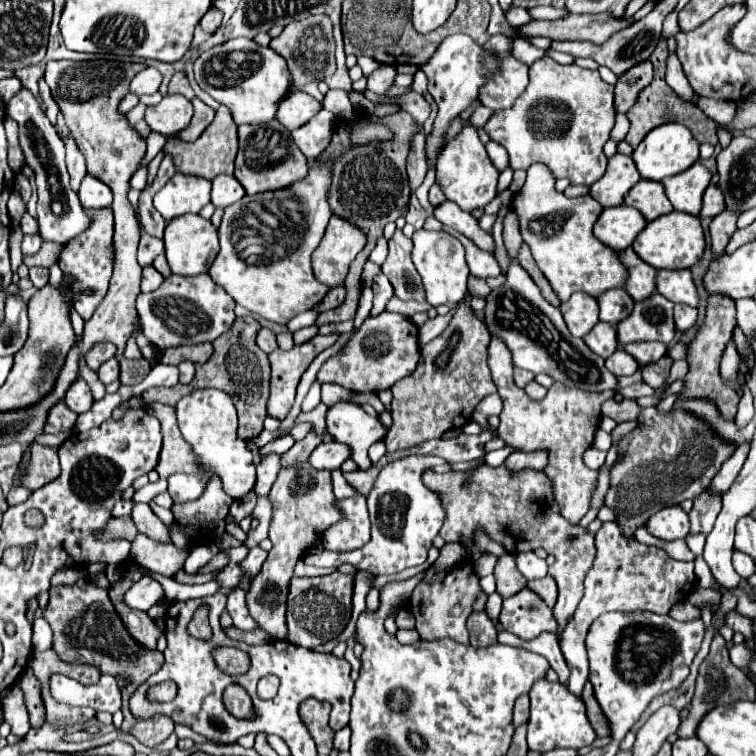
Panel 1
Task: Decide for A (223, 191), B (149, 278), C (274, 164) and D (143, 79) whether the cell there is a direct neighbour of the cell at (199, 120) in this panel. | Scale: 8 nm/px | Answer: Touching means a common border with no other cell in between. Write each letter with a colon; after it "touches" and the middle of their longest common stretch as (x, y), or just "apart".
A: apart
B: apart
C: apart
D: apart

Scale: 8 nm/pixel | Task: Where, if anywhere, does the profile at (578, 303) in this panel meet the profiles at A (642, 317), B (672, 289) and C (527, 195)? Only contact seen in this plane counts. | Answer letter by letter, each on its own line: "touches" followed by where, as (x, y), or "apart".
A: apart
B: apart
C: touches (582, 292)

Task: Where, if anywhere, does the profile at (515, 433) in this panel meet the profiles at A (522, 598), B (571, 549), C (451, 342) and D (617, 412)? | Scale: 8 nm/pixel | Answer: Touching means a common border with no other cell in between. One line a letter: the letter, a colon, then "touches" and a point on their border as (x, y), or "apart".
A: apart
B: touches (556, 501)
C: touches (488, 365)
D: touches (602, 403)

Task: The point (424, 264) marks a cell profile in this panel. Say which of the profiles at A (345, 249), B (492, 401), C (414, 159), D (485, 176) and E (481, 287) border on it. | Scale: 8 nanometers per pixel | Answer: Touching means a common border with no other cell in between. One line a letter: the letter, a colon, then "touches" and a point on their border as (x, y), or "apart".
A: apart
B: apart
C: apart
D: apart
E: touches (467, 284)

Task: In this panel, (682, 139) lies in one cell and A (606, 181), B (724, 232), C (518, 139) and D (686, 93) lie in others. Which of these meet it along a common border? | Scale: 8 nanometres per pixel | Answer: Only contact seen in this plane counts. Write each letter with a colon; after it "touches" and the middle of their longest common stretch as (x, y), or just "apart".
A: touches (636, 166)
B: apart
C: apart
D: apart

